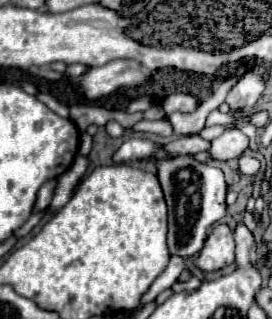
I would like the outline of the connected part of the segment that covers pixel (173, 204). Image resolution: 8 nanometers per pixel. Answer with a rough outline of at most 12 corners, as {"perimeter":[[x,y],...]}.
{"perimeter":[[127,139],[115,163],[155,165],[169,255],[197,255],[225,215],[223,171]]}

